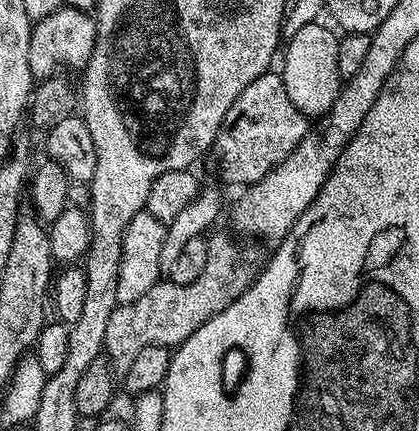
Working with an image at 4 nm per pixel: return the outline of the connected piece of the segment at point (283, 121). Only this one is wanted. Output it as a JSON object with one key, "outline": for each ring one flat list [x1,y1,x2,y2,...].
{"outline":[[268,72,257,76,225,116,215,138,213,154,219,157,219,174,231,186,246,188,281,164,301,144,309,129,309,118,300,112,285,92,283,75]]}

